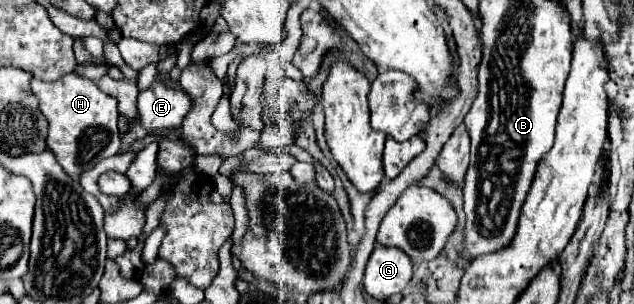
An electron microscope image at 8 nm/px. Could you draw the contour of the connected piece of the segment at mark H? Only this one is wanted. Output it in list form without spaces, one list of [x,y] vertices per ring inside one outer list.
[[[70,73],[52,83],[32,79],[32,91],[38,97],[40,109],[48,119],[48,147],[70,177],[78,179],[82,171],[120,151],[116,99],[100,91],[94,81],[76,73]]]

